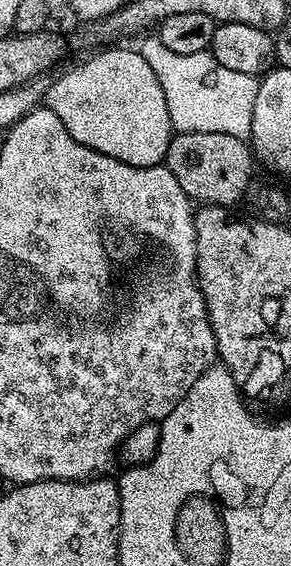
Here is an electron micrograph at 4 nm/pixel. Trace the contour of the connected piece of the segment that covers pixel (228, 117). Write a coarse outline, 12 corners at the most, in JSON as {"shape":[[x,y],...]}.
{"shape":[[139,53],[174,131],[248,139],[258,79],[212,53]]}

